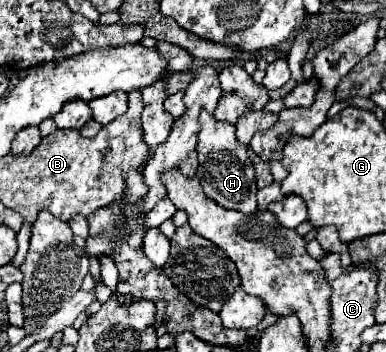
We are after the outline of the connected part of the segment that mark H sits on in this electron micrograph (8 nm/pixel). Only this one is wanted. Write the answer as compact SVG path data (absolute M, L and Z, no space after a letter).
M201 109L199 115L201 131L197 135L197 155L199 155L199 167L197 177L201 181L201 187L207 197L211 197L215 203L219 203L225 209L235 209L241 213L253 213L257 211L255 205L255 171L251 165L251 159L247 155L247 147L237 141L235 127L223 121L217 121L211 113Z

